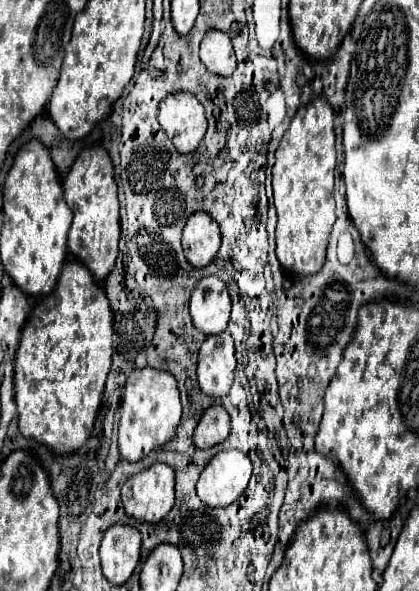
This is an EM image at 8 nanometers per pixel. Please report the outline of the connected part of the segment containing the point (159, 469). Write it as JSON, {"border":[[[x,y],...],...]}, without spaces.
{"border":[[[163,462],[151,464],[123,484],[121,500],[129,516],[159,522],[173,508],[175,470]]]}

